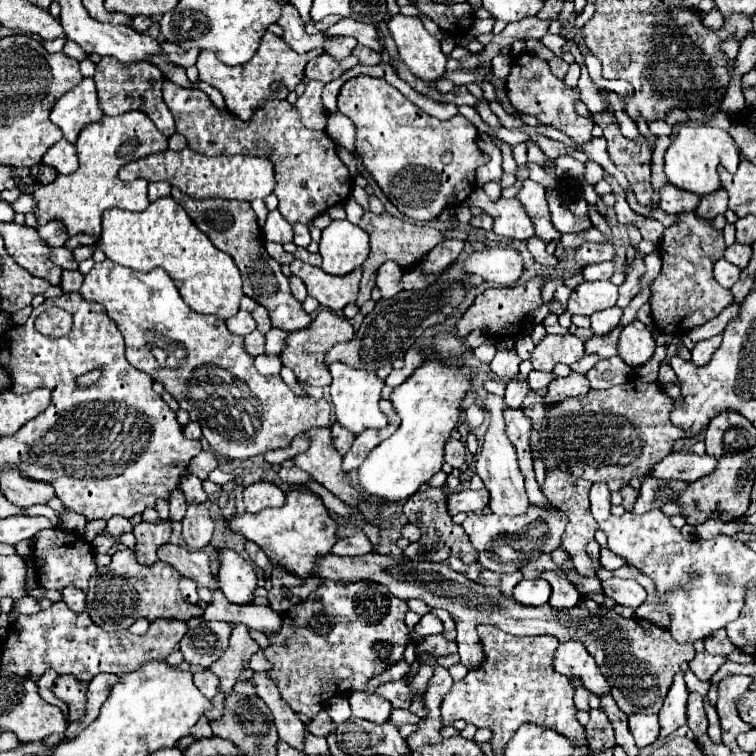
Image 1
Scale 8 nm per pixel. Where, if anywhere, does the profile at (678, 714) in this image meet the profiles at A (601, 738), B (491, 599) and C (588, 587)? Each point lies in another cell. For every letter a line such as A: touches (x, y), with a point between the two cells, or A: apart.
A: apart
B: touches (668, 691)
C: apart

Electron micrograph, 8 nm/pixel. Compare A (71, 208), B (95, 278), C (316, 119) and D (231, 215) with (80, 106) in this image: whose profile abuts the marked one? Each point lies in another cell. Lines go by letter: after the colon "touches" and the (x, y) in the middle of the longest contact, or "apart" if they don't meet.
A: touches (87, 125)
B: apart
C: apart
D: apart

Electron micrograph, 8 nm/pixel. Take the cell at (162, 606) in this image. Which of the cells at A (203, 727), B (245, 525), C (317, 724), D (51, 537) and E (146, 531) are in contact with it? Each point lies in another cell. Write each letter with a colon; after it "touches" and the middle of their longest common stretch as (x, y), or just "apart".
A: apart
B: apart
C: apart
D: touches (89, 578)
E: touches (142, 563)

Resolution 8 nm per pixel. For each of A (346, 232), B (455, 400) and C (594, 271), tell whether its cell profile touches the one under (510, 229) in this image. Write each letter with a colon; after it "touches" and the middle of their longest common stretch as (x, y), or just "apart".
A: apart
B: apart
C: apart

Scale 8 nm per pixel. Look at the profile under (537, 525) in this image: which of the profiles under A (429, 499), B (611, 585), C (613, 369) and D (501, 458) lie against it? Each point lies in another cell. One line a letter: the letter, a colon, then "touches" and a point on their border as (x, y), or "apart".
A: touches (470, 541)
B: apart
C: apart
D: touches (512, 515)

